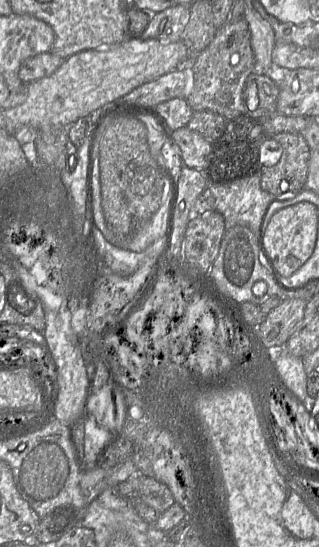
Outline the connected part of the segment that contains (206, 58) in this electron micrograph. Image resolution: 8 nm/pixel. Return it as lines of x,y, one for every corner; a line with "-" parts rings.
244,18
229,21
219,28
209,45
193,56
189,64
194,73
194,88
186,101
194,112
211,111
227,121
243,114
242,90
248,76
257,71
250,29

